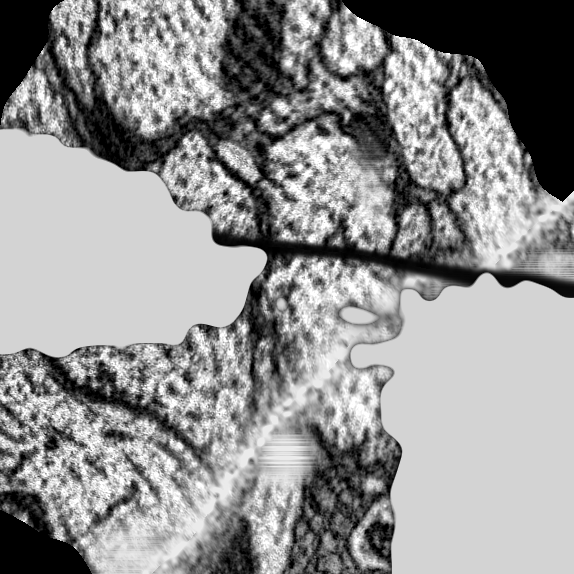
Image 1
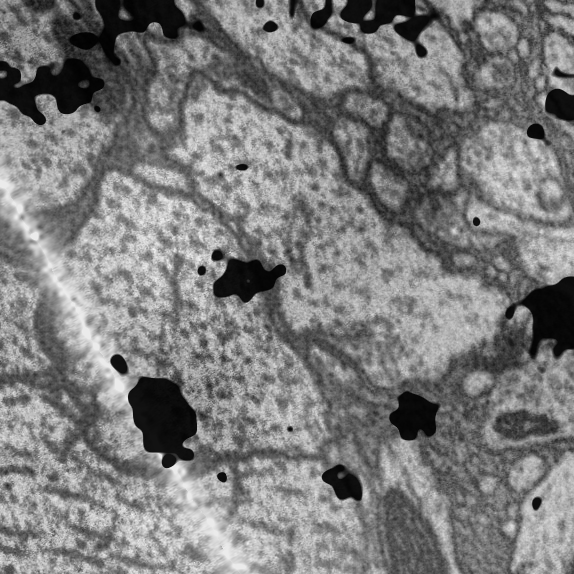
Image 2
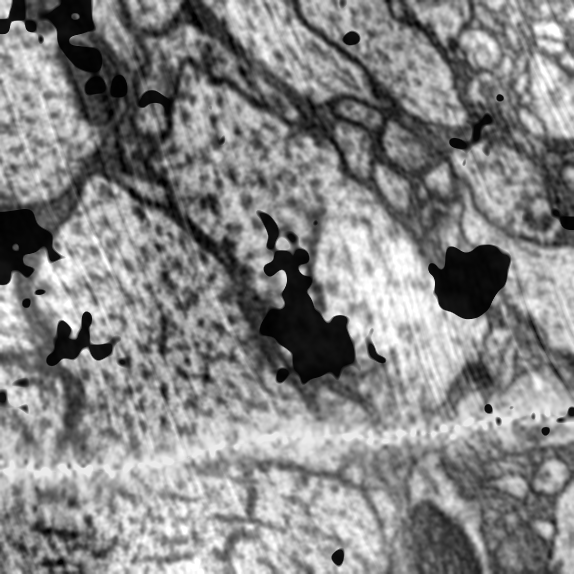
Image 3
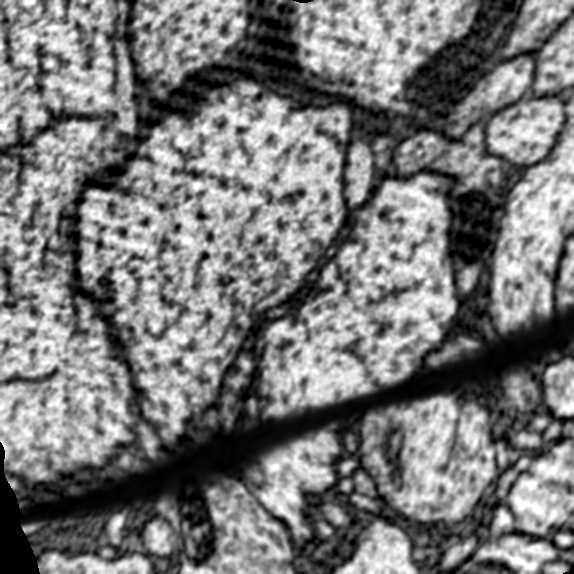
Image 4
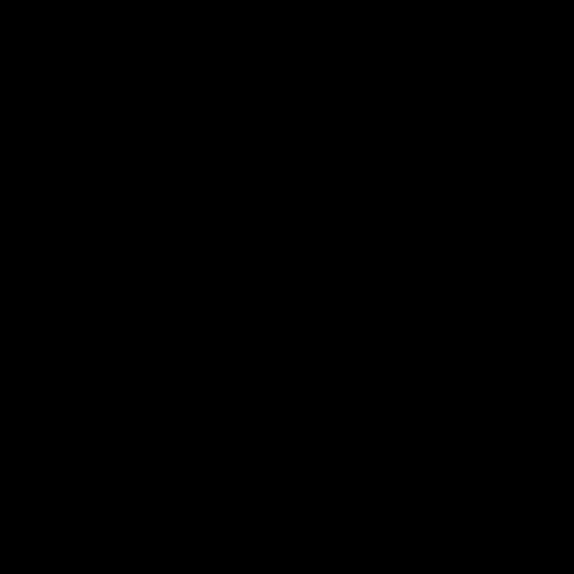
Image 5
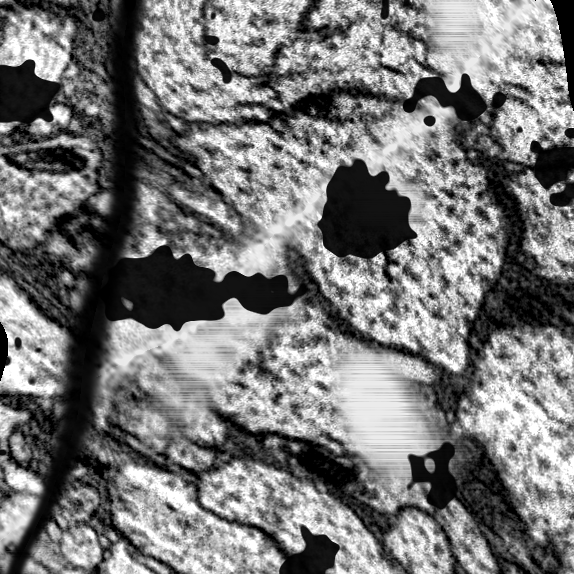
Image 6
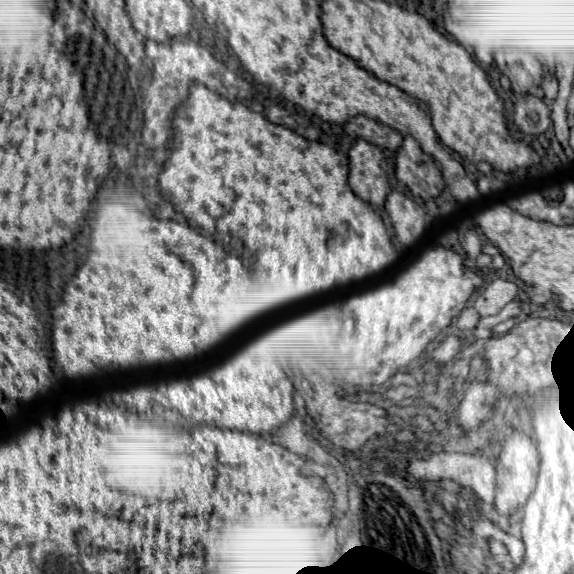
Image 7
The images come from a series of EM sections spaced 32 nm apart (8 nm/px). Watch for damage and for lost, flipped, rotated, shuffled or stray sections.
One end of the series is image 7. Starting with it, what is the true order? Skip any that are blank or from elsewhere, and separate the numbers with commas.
7, 3, 2, 6, 1, 4

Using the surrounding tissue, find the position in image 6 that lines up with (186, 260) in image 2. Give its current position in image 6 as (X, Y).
(379, 277)

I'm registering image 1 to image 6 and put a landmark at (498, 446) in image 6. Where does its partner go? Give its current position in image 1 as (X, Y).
(206, 65)

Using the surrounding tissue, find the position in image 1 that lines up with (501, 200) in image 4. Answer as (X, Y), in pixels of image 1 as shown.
(380, 107)

